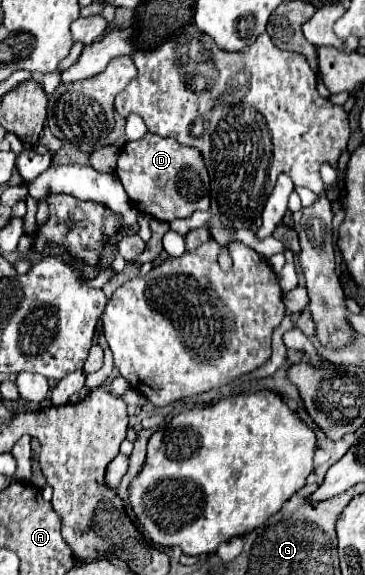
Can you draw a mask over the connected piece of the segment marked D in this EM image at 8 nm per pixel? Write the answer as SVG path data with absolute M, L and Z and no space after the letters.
M147 133L137 141L129 141L121 157L117 161L117 175L133 201L133 205L141 211L147 213L159 221L171 223L173 219L187 219L191 217L193 211L199 209L209 209L209 173L205 171L205 165L201 163L201 153L193 147L181 147L175 139L163 139L159 135Z

